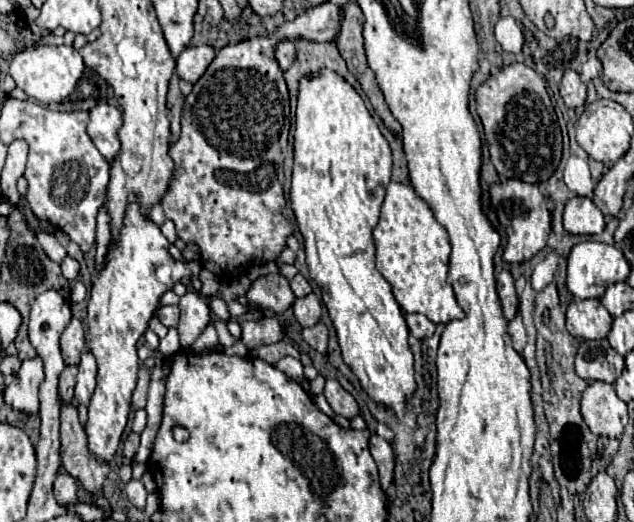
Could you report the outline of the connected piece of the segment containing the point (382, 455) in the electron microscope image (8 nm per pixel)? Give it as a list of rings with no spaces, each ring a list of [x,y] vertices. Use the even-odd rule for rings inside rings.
[[[372,435],[370,437],[370,453],[378,465],[380,471],[380,487],[386,491],[392,483],[392,473],[394,473],[394,453],[392,447],[386,439]]]

